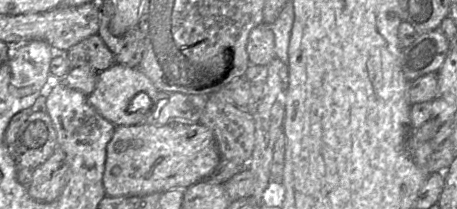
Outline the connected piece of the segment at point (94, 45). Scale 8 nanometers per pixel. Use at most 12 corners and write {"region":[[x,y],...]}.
{"region":[[98,33],[72,46],[71,68],[102,72],[115,63]]}

